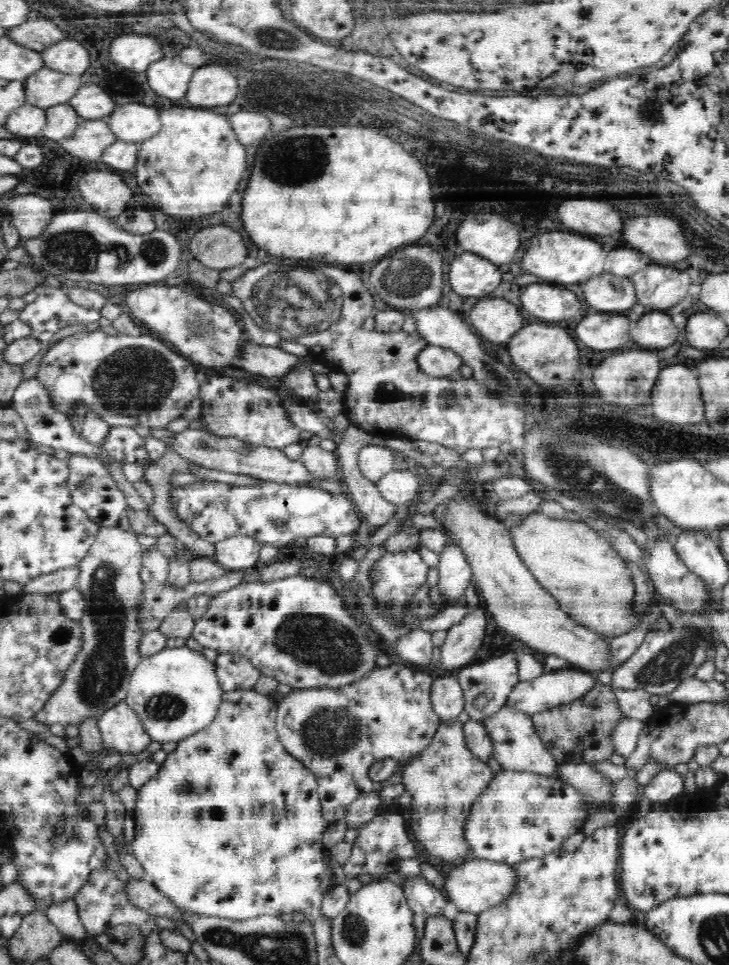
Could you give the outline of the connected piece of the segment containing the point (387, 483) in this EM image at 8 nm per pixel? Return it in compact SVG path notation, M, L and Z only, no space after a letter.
M392 469L377 480L376 486L380 494L394 504L409 505L416 493L420 491L419 476L409 470Z

